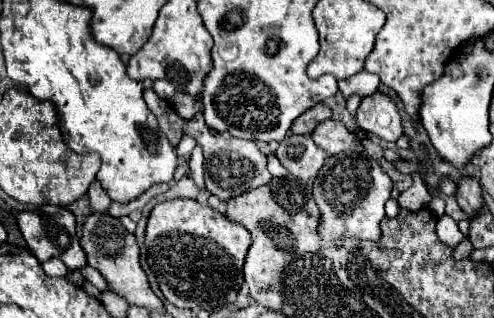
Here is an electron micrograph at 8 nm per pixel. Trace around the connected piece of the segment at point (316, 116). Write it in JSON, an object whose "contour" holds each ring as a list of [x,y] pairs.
{"contour":[[[315,104],[315,108],[309,108],[303,116],[299,116],[299,120],[295,120],[295,124],[291,126],[291,134],[307,136],[307,134],[313,132],[313,128],[319,122],[323,122],[327,118],[331,118],[331,110],[327,106],[323,106],[323,104]]]}

